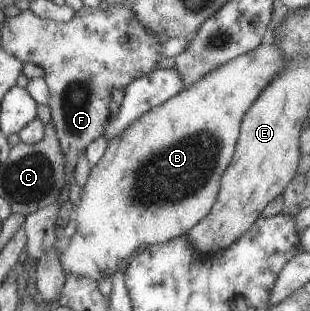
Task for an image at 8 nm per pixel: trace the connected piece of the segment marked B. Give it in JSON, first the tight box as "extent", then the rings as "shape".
{"extent":[58,39,284,281],"shape":[[[265,39],[250,52],[213,68],[193,85],[143,112],[120,134],[112,137],[102,158],[90,166],[86,182],[79,190],[79,204],[73,215],[75,232],[69,238],[68,246],[58,254],[65,274],[74,273],[97,281],[111,276],[120,260],[130,259],[143,247],[186,235],[210,210],[216,198],[220,177],[230,164],[235,149],[242,115],[266,83],[284,67],[281,50]]]}

